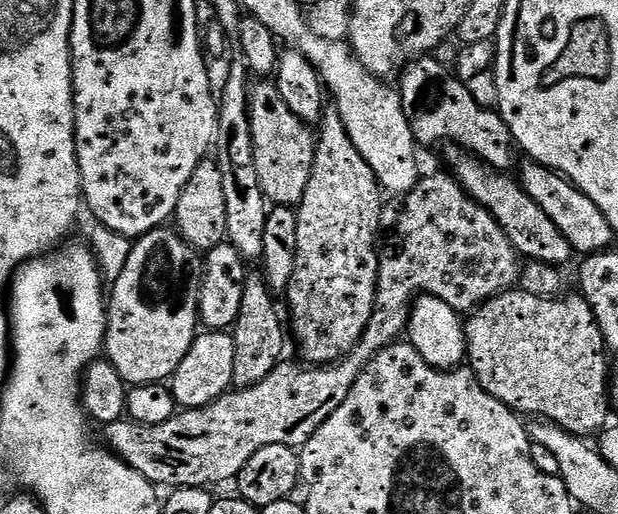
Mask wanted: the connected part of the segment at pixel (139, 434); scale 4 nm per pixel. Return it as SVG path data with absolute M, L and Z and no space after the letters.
M448 172L433 173L430 175L422 176L421 180L417 182L417 186L404 194L400 198L401 201L398 205L386 204L381 211L381 228L383 230L383 240L379 245L379 256L381 262L379 263L379 275L377 276L377 308L373 310L369 325L365 329L365 334L362 335L361 341L354 347L352 353L347 357L342 357L339 363L334 363L328 367L306 367L304 364L296 363L297 365L288 365L282 363L275 367L275 371L263 379L263 383L257 383L255 387L247 389L233 389L225 393L217 401L212 401L211 404L205 405L201 409L187 409L179 411L167 423L159 423L159 427L147 427L140 425L128 419L122 419L117 422L111 422L104 426L105 438L104 444L116 456L120 457L122 461L135 471L139 471L139 475L143 475L149 480L150 483L158 487L164 485L171 485L170 487L214 487L213 485L221 485L224 481L232 482L243 471L243 467L247 463L247 459L251 459L251 455L255 455L255 451L263 451L263 447L275 447L276 445L288 445L290 447L300 447L307 443L307 439L311 439L311 435L315 435L315 431L319 431L319 427L323 427L323 423L327 423L327 419L331 419L331 415L335 415L335 411L339 411L339 407L343 407L343 403L351 395L351 387L355 387L355 383L359 379L359 375L364 371L369 360L371 360L380 349L385 349L398 340L397 337L406 332L409 327L409 310L412 309L414 301L417 300L419 295L428 295L431 297L438 297L446 301L452 309L462 315L472 314L474 309L480 309L486 301L497 297L500 293L508 293L514 288L513 285L522 280L523 277L523 261L517 252L517 248L511 243L511 239L507 239L507 235L503 231L503 227L499 227L499 223L493 216L483 208L482 205L477 205L465 194L465 189L456 181L456 178L451 176Z

